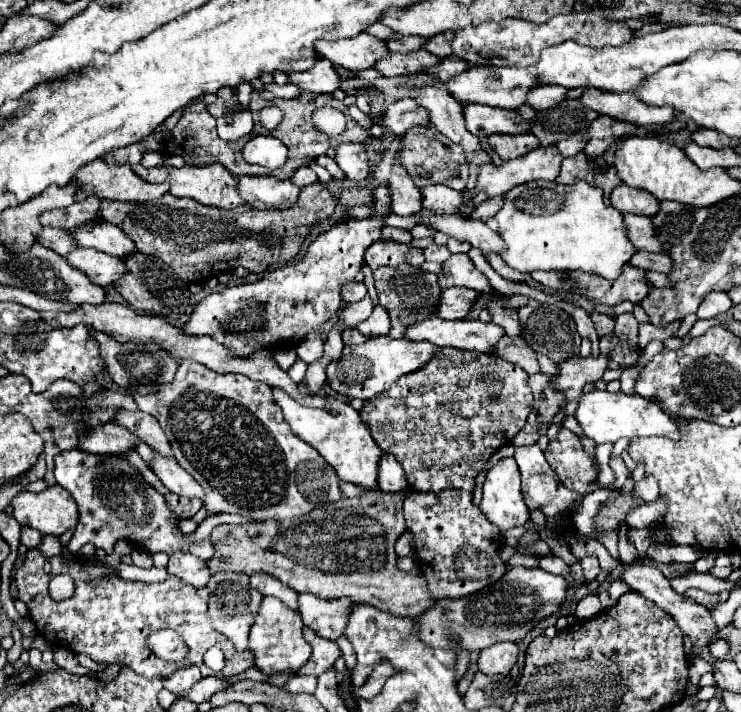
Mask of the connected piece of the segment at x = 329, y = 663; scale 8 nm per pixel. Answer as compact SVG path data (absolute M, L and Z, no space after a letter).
M304 627L304 639L312 645L312 657L308 663L298 671L298 675L314 675L320 677L324 671L334 667L336 659L340 657L340 649L334 641L318 637L312 629Z

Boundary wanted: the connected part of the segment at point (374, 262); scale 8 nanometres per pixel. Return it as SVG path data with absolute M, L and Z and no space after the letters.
M378 239L376 243L372 243L366 251L366 265L374 271L378 267L398 267L402 263L408 265L422 265L426 259L422 255L422 249L418 247L410 247L410 245L402 245L396 241L386 241L386 239Z

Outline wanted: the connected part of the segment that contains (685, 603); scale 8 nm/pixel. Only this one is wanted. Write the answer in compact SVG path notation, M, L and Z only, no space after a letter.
M636 563L636 565L626 567L626 571L624 571L624 575L622 575L622 581L626 581L626 583L628 583L636 593L640 593L642 597L654 601L660 609L664 609L664 611L676 621L676 625L680 627L682 635L686 635L686 637L692 641L694 647L698 647L698 649L708 649L708 647L712 645L712 641L716 639L718 627L716 627L716 623L714 623L710 611L708 611L704 605L700 605L700 603L688 599L686 595L676 593L676 591L670 587L670 581L662 575L660 569L656 569L656 567L652 567L652 565Z

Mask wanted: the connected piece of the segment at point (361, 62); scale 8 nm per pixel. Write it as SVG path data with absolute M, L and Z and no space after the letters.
M360 33L352 39L340 39L336 43L320 41L316 43L316 51L320 51L320 55L334 65L342 65L348 71L370 69L390 53L386 41L368 33Z

